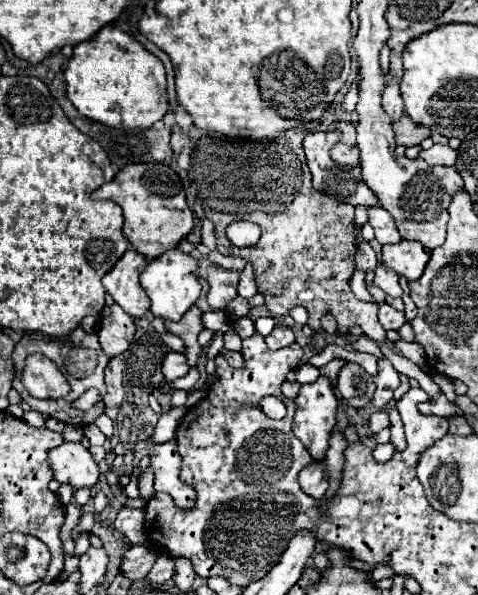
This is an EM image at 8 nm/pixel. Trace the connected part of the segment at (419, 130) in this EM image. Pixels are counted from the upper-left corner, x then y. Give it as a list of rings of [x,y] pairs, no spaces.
[[[403,114],[399,120],[393,122],[393,130],[395,130],[395,142],[403,146],[421,144],[427,136],[431,136],[429,128],[415,124],[407,114]]]

